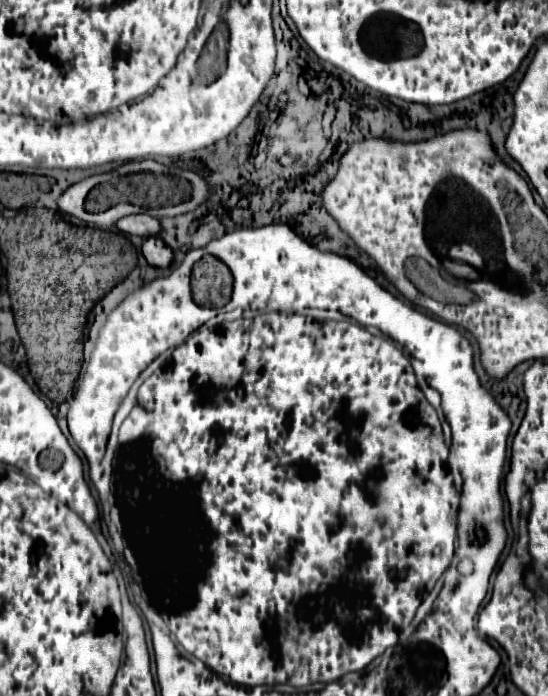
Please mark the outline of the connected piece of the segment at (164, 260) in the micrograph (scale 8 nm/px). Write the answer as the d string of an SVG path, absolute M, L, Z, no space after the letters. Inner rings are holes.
M150 236L144 240L142 254L148 260L148 264L158 268L166 268L172 262L172 250L158 236Z

